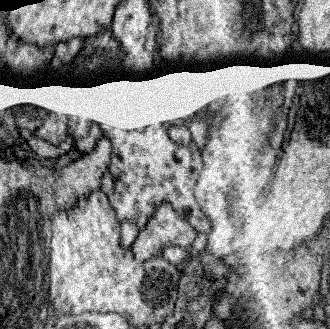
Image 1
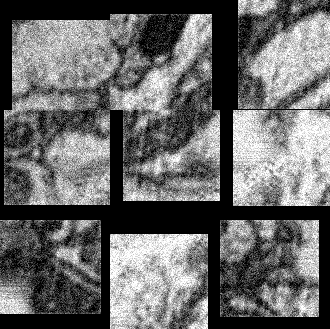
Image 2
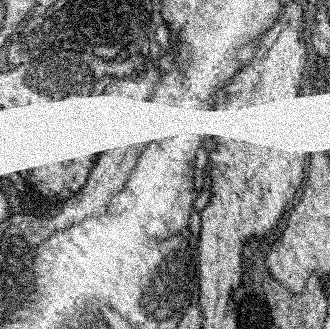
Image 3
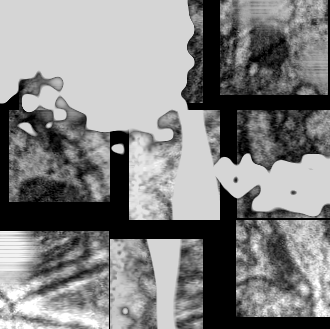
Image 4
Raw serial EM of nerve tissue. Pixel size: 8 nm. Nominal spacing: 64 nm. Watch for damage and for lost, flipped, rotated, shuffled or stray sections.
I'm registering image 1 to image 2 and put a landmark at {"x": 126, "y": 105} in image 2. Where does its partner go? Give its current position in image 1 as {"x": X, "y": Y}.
{"x": 232, "y": 234}

